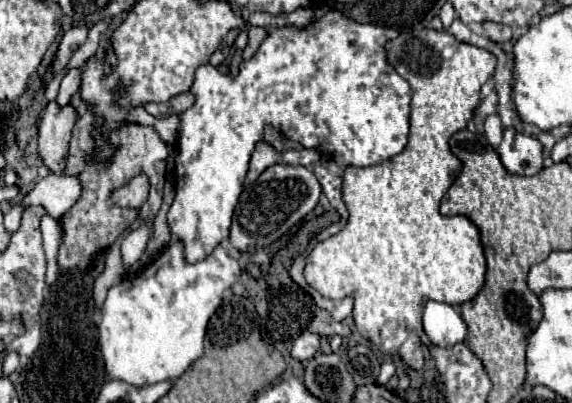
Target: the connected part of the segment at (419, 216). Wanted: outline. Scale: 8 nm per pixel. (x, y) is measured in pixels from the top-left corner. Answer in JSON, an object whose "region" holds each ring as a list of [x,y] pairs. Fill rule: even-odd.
{"region":[[[423,29],[423,31],[417,31],[417,33],[403,33],[399,35],[397,39],[389,41],[387,47],[387,59],[389,63],[397,69],[399,75],[403,75],[403,79],[411,85],[413,89],[413,99],[411,99],[411,133],[409,133],[409,143],[407,147],[395,155],[393,159],[381,163],[381,165],[375,165],[375,167],[347,167],[345,173],[343,173],[343,199],[345,199],[345,205],[349,209],[349,223],[333,237],[317,243],[311,251],[311,255],[307,257],[307,265],[305,265],[305,279],[307,283],[317,289],[323,297],[331,297],[331,299],[343,299],[345,295],[353,297],[355,299],[355,309],[353,309],[353,319],[355,319],[355,325],[359,329],[359,333],[369,339],[373,345],[379,347],[381,353],[397,353],[401,355],[401,359],[405,363],[409,363],[409,367],[413,369],[421,369],[423,367],[423,351],[421,351],[421,333],[423,333],[423,307],[429,299],[433,301],[443,301],[443,303],[449,303],[449,305],[461,305],[465,301],[471,301],[475,299],[475,295],[483,289],[485,285],[485,273],[487,273],[487,263],[485,263],[485,253],[483,253],[483,245],[481,245],[481,235],[479,235],[479,229],[467,219],[467,217],[445,217],[439,213],[439,201],[443,197],[443,193],[451,187],[453,179],[459,175],[463,163],[453,157],[451,149],[449,149],[449,139],[453,133],[461,131],[467,127],[467,123],[473,119],[473,113],[475,109],[479,107],[481,103],[481,87],[487,83],[487,79],[493,75],[495,71],[495,65],[497,65],[497,57],[487,51],[487,49],[481,49],[481,47],[475,47],[475,45],[467,45],[467,43],[461,43],[457,41],[453,35],[449,35],[447,31],[435,31],[435,29]]]}

